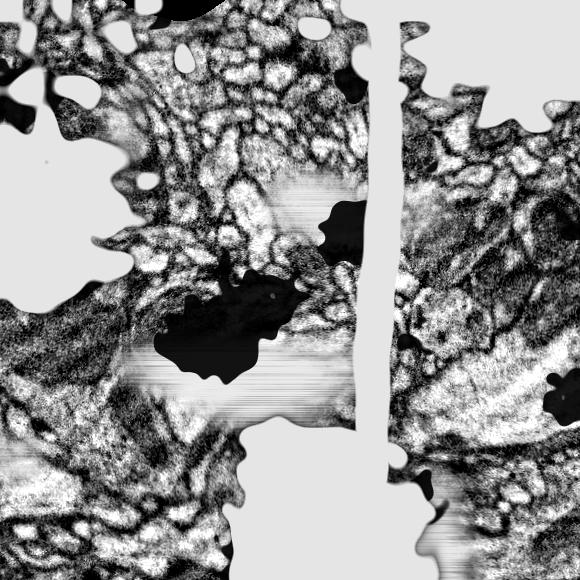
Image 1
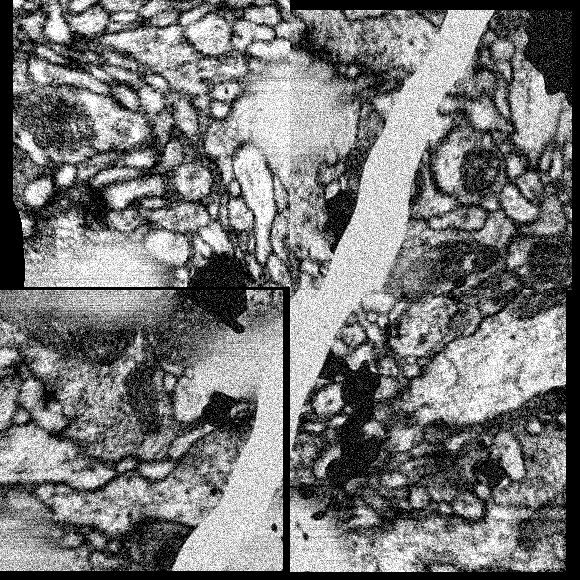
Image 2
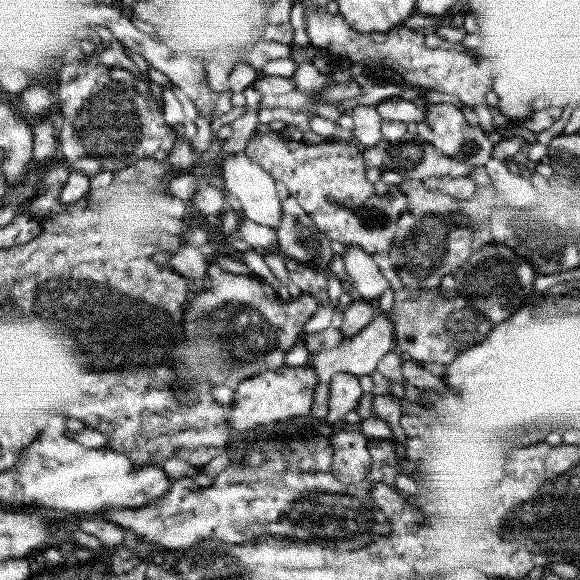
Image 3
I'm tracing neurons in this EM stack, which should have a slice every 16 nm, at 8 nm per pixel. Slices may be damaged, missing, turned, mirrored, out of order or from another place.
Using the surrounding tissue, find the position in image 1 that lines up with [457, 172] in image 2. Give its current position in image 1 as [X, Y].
[468, 135]

